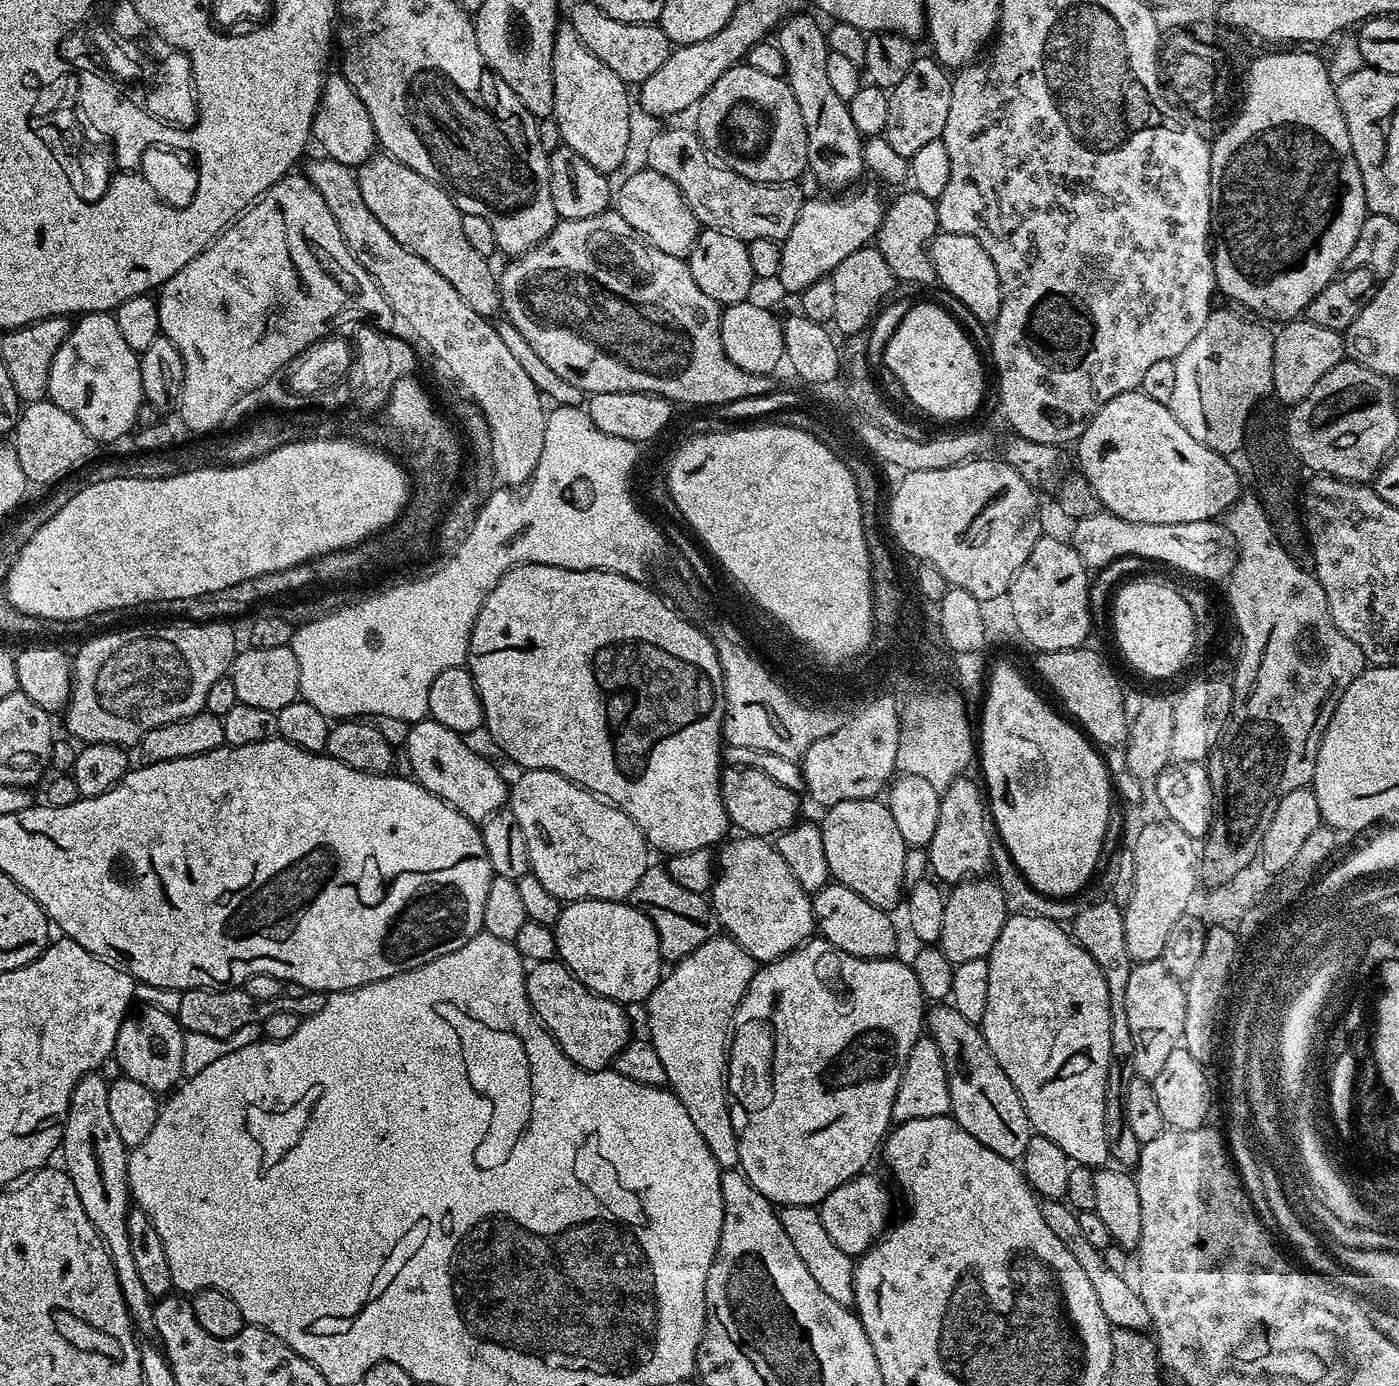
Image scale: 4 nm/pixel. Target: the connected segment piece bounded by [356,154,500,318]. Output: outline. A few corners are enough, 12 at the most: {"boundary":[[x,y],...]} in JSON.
{"boundary":[[387,154],[359,165],[370,214],[485,318],[497,273],[443,188]]}

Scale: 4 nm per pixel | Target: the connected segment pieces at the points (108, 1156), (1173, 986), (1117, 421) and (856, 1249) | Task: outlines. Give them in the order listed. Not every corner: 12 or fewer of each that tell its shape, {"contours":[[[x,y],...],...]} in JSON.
{"contours":[[[83,1076],[64,1119],[63,1167],[110,1254],[135,1331],[154,1297],[130,1251],[129,1149],[109,1081]],[[1162,961],[1126,982],[1135,1075],[1158,1078],[1181,1047],[1184,984]],[[1139,390],[1084,425],[1078,471],[1130,522],[1223,517],[1223,452]],[[878,1177],[847,1180],[818,1205],[853,1258],[884,1235],[892,1196]]]}

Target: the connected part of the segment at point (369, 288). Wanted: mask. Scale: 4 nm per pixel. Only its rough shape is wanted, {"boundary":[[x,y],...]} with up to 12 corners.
{"boundary":[[286,175],[159,288],[180,416],[394,313]]}

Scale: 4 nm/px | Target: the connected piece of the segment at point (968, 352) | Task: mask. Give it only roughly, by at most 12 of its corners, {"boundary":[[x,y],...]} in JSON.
{"boundary":[[916,304],[884,364],[916,408],[964,420],[984,396],[972,340]]}

